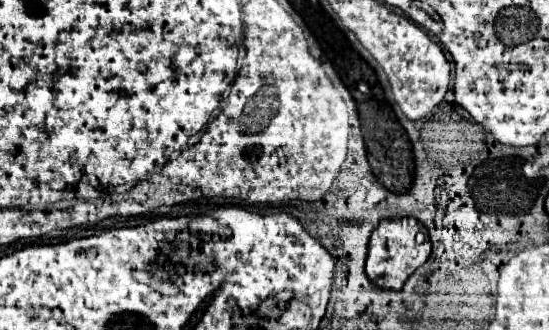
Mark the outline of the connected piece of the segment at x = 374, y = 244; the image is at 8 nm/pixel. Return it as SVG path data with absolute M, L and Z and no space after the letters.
M397 219L397 221L381 221L381 225L373 231L369 241L369 253L365 263L367 277L385 291L401 291L403 283L413 275L417 267L421 267L431 253L431 241L427 229L415 219Z

